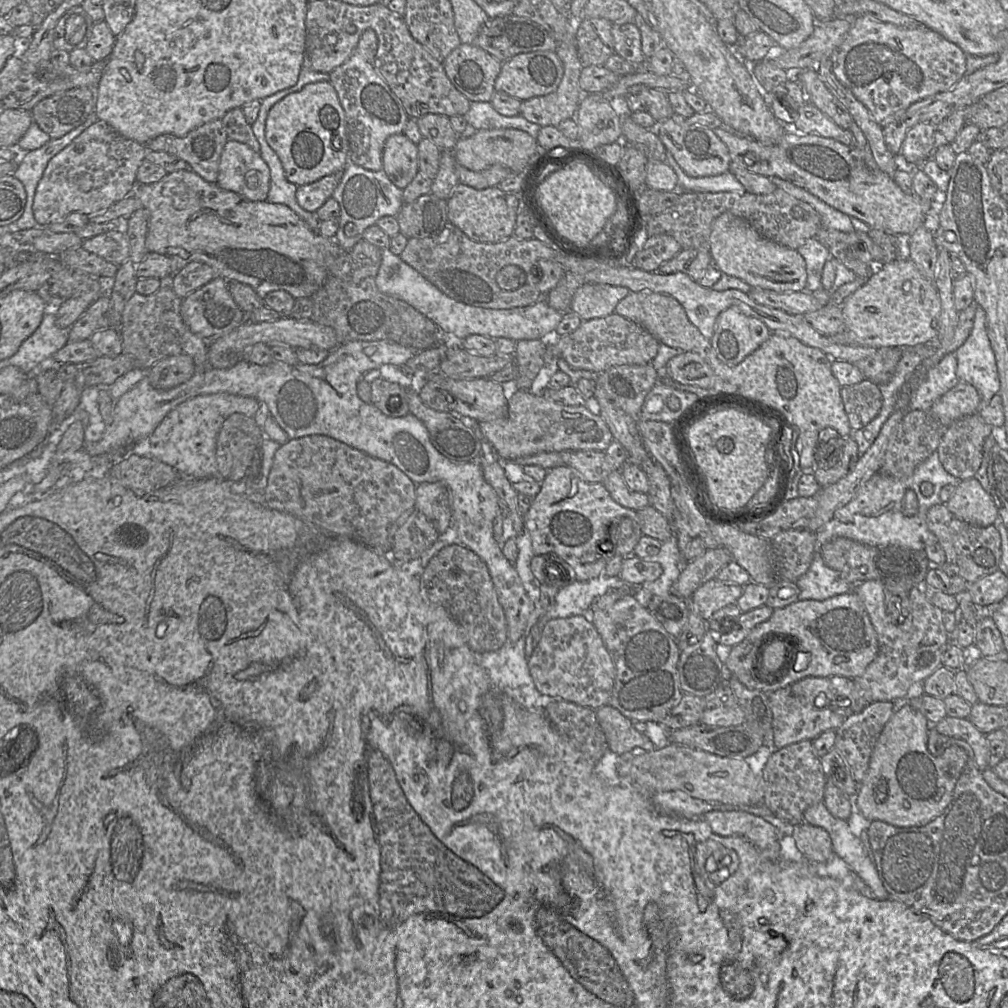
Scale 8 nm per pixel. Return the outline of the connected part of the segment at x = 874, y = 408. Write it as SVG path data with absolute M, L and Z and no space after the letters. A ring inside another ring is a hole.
M867 379L841 387L841 398L852 431L865 427L873 420L883 403L879 387Z

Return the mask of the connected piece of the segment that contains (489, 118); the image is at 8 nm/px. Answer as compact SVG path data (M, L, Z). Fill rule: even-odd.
M490 102L470 103L468 112L463 116L467 124L470 124L476 130L493 130L493 129L519 129L527 132L537 140L540 126L527 121L521 115L506 117L499 114Z

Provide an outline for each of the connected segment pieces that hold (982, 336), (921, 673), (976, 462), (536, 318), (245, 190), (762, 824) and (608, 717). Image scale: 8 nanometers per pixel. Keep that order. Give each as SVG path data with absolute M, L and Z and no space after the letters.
M979 305L976 308L972 331L955 351L955 357L958 382L974 386L981 397L982 405L988 404L999 392L1000 380L986 331L986 313Z
M867 580L857 584L853 590L864 605L878 639L878 653L875 659L868 665L865 672L853 680L862 691L865 706L874 702L903 703L909 688L914 683L923 683L924 680L943 666L942 659L945 650L950 644L951 634L948 634L943 623L943 611L931 604L925 596L924 584L915 586L909 594L910 612L903 624L895 624L891 621L886 611L883 583L879 580Z
M978 413L944 428L937 448L944 469L960 481L974 477L982 462L985 441L993 432Z
M383 248L381 252L382 261L375 278L378 290L411 305L433 321L440 332L450 341L462 341L470 335L481 335L494 340L503 337L516 342L548 339L555 334L556 328L563 318L564 313L550 307L545 298L530 306L511 309L489 309L458 302L441 292L405 263L399 255L393 254L389 248Z
M229 139L221 153L216 184L250 201L267 201L270 169L260 153Z
M740 810L711 811L701 818L710 825L715 834L724 837L742 836L749 840L763 857L773 862L782 860L780 843L783 835L763 818Z
M610 704L596 710L598 722L606 736L608 748L622 755L636 747L646 752L655 750L654 744L644 734L634 728L633 721L624 716L617 708Z

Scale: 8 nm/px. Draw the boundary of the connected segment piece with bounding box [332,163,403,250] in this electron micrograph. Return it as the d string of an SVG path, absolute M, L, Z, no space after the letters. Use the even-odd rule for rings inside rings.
M348 163L342 174L342 179L335 188L332 198L340 206L339 229L335 239L343 250L349 250L363 239L363 232L373 226L384 216L397 216L403 205L403 190L396 187L387 177L383 169L370 171L356 164ZM352 223L356 227L356 235L348 237L345 226Z

